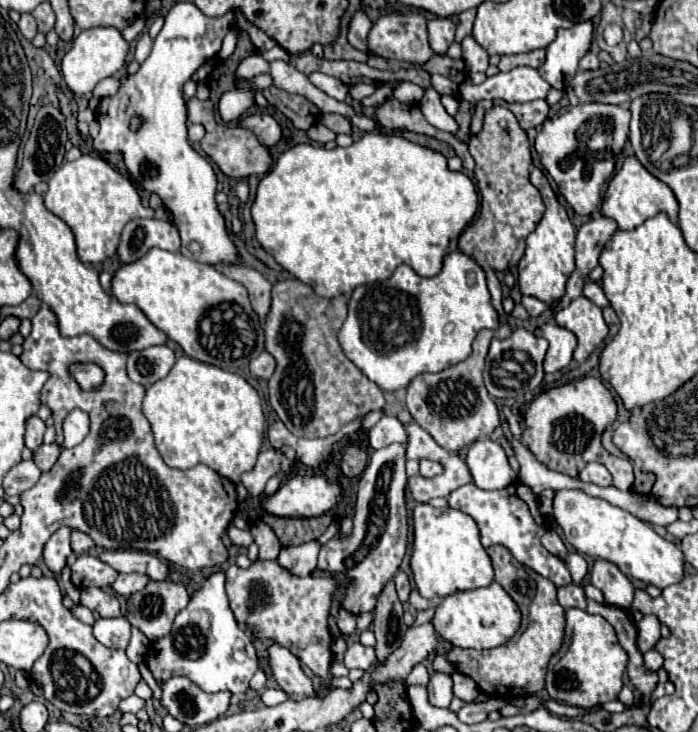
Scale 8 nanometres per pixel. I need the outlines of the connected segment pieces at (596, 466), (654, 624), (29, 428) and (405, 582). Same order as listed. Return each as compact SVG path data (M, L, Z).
M588 463L580 471L580 481L584 483L594 483L598 487L610 487L612 485L612 475L602 463Z
M644 615L644 619L636 627L638 627L636 647L638 647L640 653L646 653L660 639L660 621L654 615Z
M34 415L34 417L28 421L28 425L26 425L26 447L28 447L30 451L34 451L34 449L38 449L38 447L42 445L44 431L46 431L44 421Z
M398 571L396 577L394 577L394 583L396 583L396 591L398 591L400 601L406 603L408 601L408 595L410 595L410 579L402 571Z

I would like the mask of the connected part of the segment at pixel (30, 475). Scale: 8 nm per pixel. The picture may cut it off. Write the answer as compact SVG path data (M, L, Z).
M30 459L30 461L20 461L16 467L12 467L6 477L4 477L4 491L6 495L20 495L24 493L26 489L34 487L40 479L42 471L36 467L36 463Z

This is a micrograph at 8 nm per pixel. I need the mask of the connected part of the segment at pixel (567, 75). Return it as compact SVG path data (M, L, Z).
M592 21L578 23L572 29L560 29L558 37L546 47L546 63L538 73L556 89L566 89L578 71L578 61L592 43Z

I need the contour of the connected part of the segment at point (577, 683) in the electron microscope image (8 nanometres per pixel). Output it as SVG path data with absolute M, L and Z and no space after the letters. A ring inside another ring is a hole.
M572 607L566 611L566 633L570 633L570 645L566 655L562 655L554 665L548 667L548 695L556 701L578 707L592 707L598 703L614 701L622 689L622 677L628 657L618 645L612 625L600 615L590 615L582 609Z

